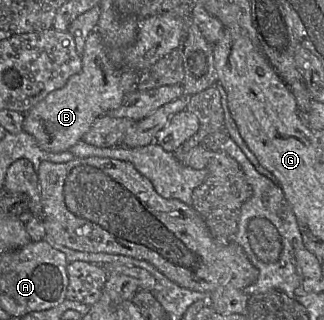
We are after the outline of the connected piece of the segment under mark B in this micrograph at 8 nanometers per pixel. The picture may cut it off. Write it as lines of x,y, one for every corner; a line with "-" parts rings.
95,30
86,39
81,59
79,73
72,75
62,88
49,93
24,114
22,131
33,136
48,152
69,151
82,140
97,118
118,108
126,93
130,92
123,89
121,69
111,63
105,44

